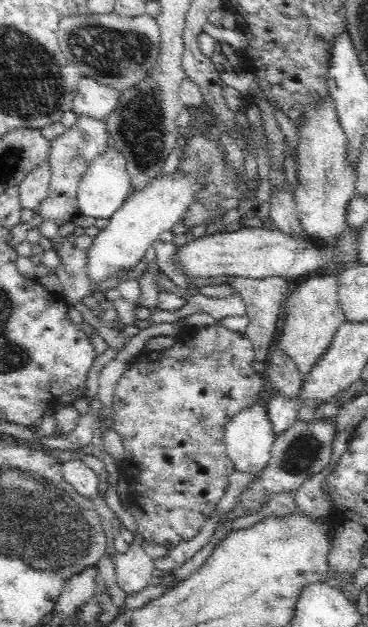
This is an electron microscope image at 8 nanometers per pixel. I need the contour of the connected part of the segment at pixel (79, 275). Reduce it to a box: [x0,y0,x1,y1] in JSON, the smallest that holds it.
[38,220,89,305]

